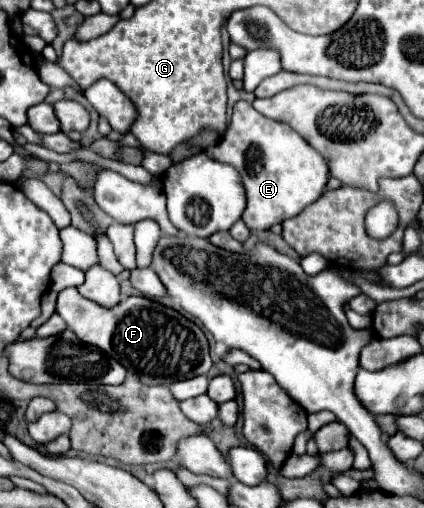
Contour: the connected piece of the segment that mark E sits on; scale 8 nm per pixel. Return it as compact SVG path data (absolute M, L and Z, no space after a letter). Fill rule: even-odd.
M238 102L234 106L228 130L204 152L212 160L230 164L238 170L246 190L242 220L250 230L270 230L272 224L300 214L308 204L320 198L328 180L324 158L288 124L260 116L250 102Z

